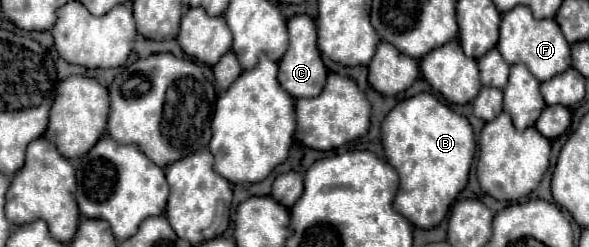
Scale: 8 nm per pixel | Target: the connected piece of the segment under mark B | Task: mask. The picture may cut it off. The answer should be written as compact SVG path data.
M418 93L400 101L382 123L386 161L400 175L394 207L416 227L432 229L442 223L450 205L468 183L476 151L472 125L432 93Z

